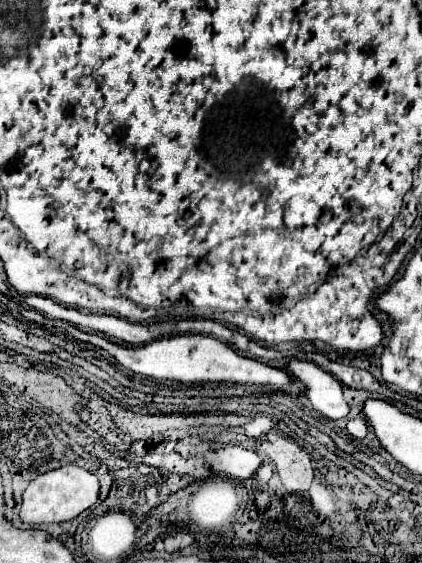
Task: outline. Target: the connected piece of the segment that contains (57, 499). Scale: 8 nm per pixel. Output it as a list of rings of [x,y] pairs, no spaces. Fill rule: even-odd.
[[[65,465],[59,469],[47,471],[29,483],[29,487],[23,493],[19,515],[25,523],[31,523],[31,525],[61,523],[61,521],[75,519],[79,513],[89,509],[97,501],[97,497],[99,497],[99,479],[83,467]]]

